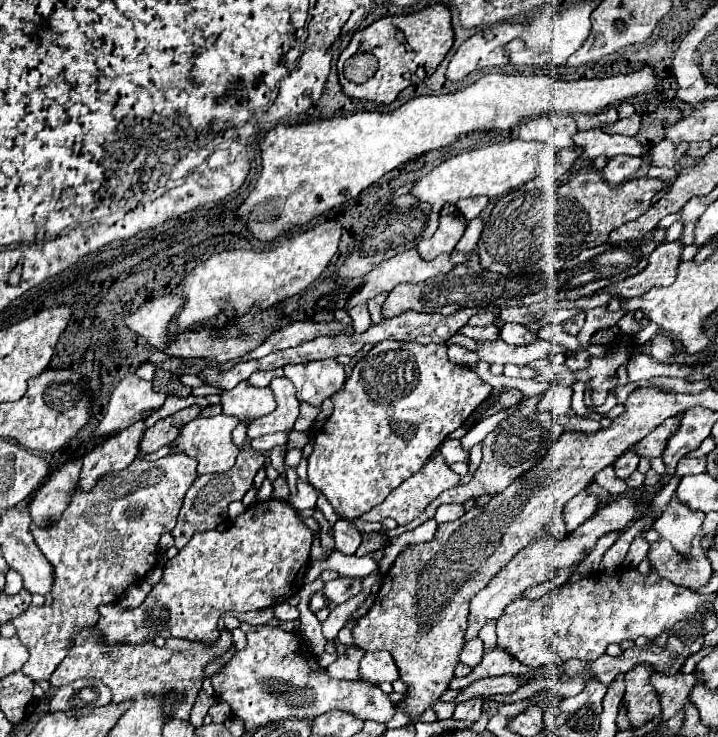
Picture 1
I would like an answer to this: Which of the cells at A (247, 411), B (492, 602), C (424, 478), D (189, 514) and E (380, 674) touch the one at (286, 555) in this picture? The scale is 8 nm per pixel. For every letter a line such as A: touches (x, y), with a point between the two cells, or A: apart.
A: apart
B: apart
C: apart
D: touches (194, 534)
E: apart

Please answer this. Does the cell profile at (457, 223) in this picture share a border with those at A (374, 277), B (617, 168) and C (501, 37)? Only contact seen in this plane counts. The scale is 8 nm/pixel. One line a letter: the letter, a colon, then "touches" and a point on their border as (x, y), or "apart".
A: touches (429, 259)
B: apart
C: apart

